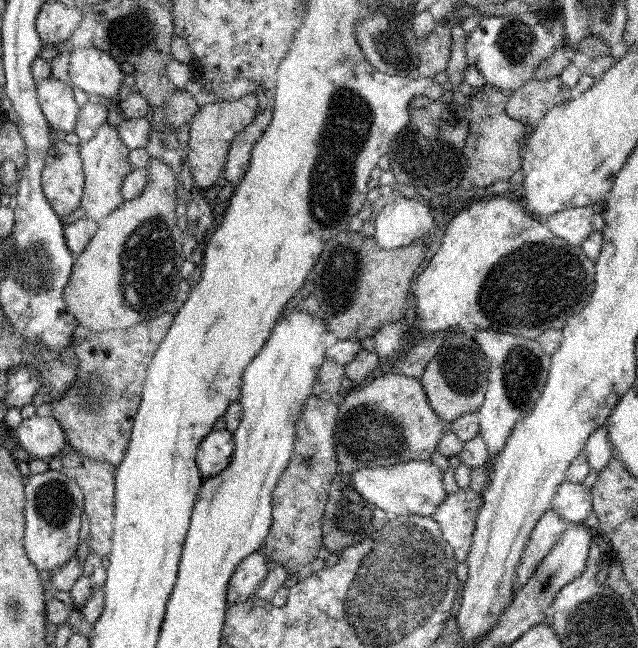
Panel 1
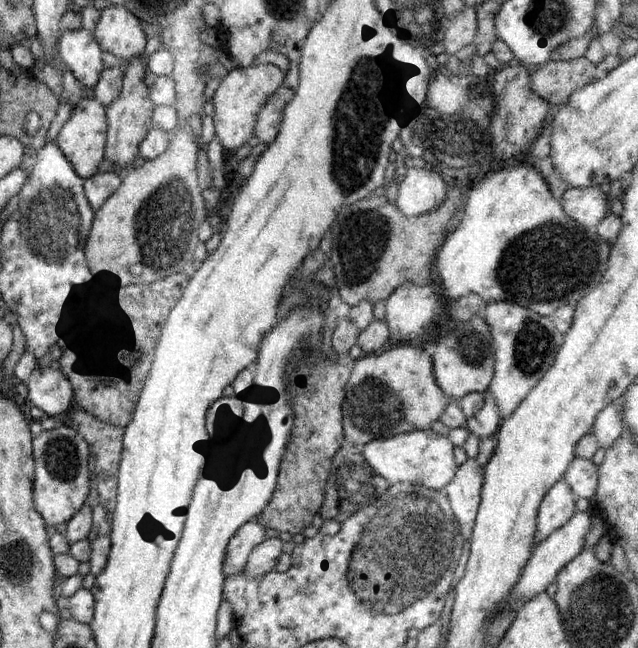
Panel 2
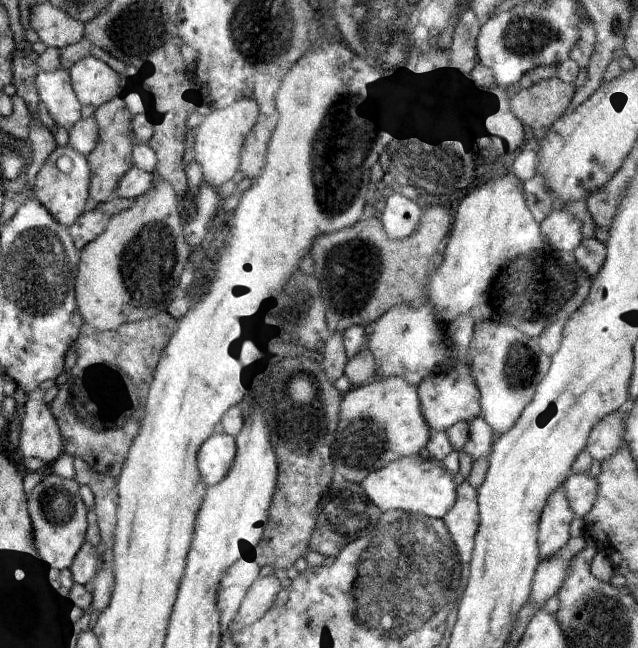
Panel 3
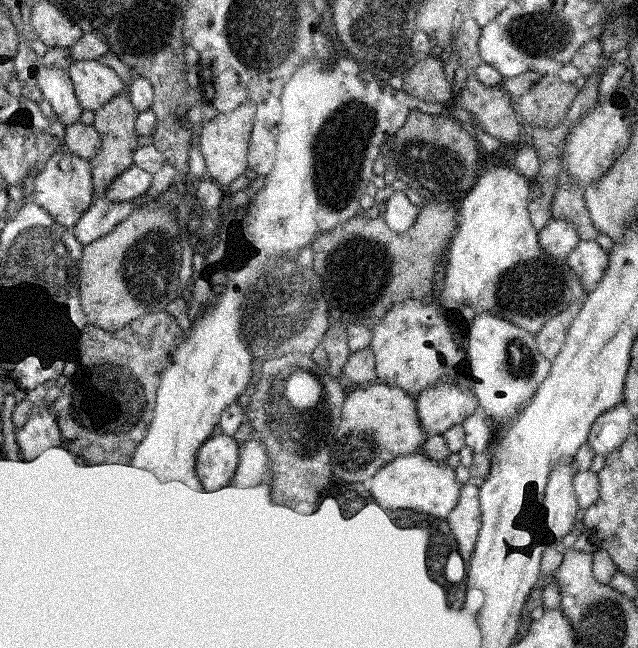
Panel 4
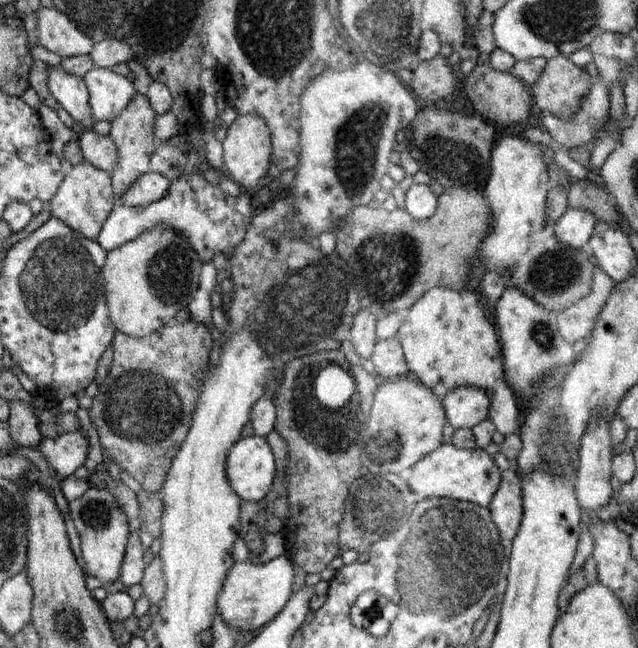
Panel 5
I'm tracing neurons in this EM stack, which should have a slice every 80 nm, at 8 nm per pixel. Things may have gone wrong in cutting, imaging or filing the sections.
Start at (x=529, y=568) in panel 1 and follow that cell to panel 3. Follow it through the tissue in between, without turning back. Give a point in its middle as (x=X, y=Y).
(x=556, y=522)

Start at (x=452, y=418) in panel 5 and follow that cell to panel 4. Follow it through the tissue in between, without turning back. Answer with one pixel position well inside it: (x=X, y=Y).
(x=439, y=408)

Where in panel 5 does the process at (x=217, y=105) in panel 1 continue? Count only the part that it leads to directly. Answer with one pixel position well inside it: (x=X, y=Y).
(x=248, y=146)

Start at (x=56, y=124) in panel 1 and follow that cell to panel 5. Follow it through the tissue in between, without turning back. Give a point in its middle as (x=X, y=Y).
(x=73, y=97)

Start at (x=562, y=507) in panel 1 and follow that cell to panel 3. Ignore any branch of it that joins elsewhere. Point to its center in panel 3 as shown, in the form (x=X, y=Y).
(x=581, y=490)

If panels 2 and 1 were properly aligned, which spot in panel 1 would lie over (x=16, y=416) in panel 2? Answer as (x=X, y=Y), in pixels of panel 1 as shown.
(x=8, y=463)

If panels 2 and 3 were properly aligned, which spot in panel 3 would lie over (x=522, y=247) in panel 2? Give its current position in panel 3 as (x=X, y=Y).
(x=506, y=271)

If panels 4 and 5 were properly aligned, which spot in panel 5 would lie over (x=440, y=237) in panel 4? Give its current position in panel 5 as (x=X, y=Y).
(x=460, y=226)

